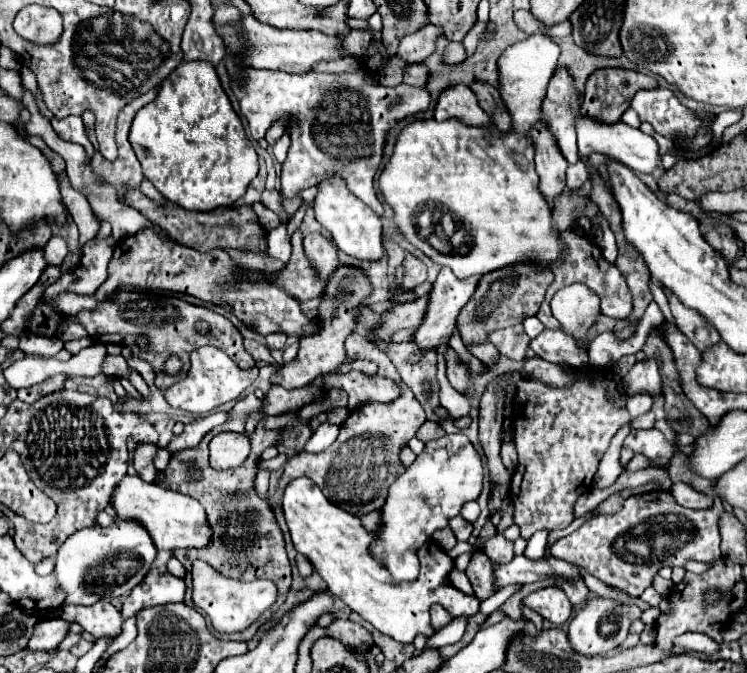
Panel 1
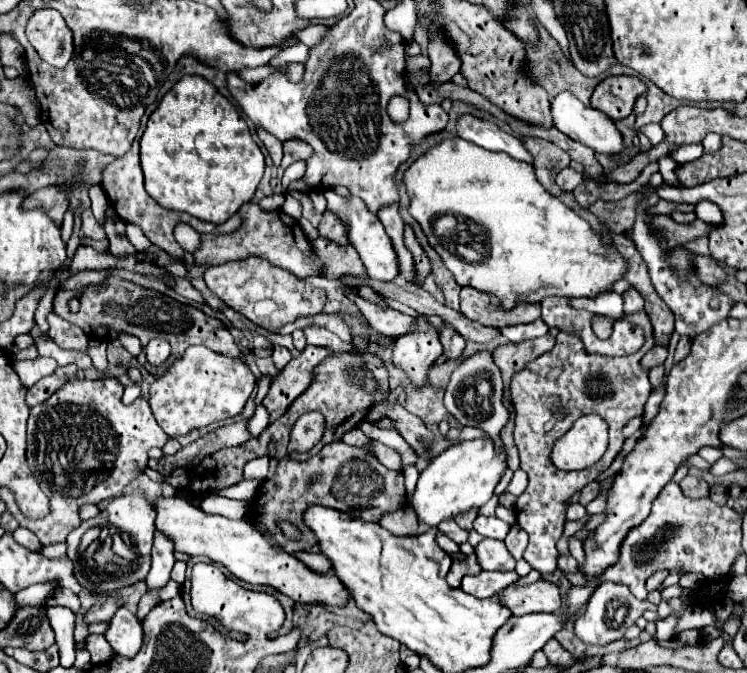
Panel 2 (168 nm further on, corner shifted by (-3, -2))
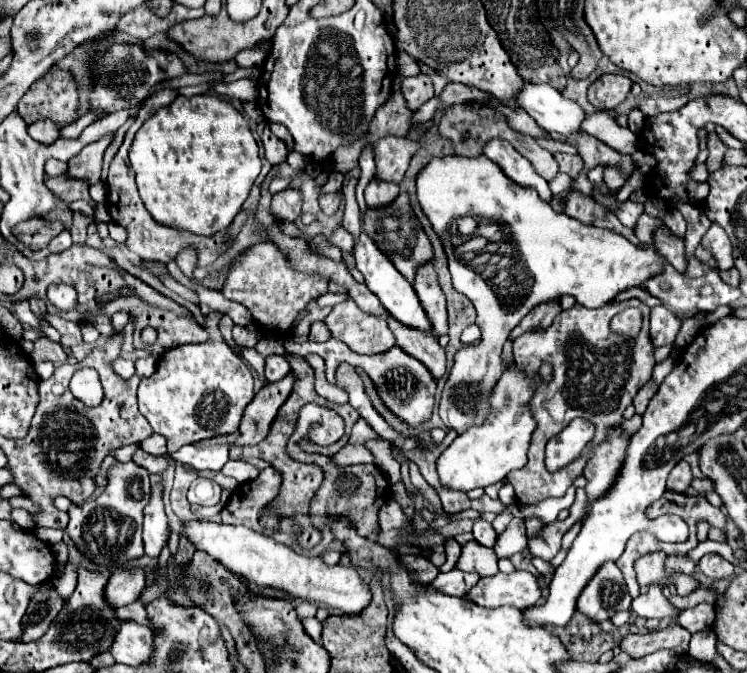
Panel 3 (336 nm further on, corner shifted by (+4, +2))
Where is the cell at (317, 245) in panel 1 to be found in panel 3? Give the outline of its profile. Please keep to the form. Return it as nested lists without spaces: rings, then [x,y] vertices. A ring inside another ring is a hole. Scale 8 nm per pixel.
[[[322,194],[320,196],[320,208],[328,216],[332,216],[338,210],[338,204],[340,204],[340,196],[338,194]]]

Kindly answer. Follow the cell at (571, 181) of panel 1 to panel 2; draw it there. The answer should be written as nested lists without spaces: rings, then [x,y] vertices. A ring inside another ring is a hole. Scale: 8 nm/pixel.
[[[563,168],[559,174],[557,174],[557,186],[565,192],[571,192],[573,188],[577,188],[581,182],[583,182],[583,174],[581,172],[575,172],[573,168]]]

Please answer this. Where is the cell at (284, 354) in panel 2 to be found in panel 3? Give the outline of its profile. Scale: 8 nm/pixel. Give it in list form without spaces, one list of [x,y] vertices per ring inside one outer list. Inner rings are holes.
[[[270,356],[270,358],[266,358],[266,372],[264,372],[264,376],[266,376],[268,382],[278,382],[288,372],[290,372],[290,364],[282,356]]]

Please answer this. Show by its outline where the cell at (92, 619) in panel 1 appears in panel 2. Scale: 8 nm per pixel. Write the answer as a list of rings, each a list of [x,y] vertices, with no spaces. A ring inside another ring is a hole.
[[[119,608],[109,620],[105,640],[111,644],[111,648],[117,654],[135,656],[143,642],[143,630],[135,614],[131,614],[127,608]]]

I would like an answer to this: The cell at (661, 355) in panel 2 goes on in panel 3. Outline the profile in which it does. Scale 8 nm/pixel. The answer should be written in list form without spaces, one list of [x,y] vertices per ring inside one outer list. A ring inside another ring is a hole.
[[[656,306],[650,312],[650,338],[654,348],[664,346],[664,344],[672,344],[678,330],[680,330],[682,320],[672,314],[668,308],[664,306]]]

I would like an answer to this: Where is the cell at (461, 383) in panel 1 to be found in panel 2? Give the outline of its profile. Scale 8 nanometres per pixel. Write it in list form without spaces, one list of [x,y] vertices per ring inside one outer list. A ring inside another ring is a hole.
[[[445,324],[443,328],[439,328],[439,340],[441,340],[443,348],[445,348],[443,354],[445,354],[447,360],[457,360],[463,354],[463,350],[465,350],[463,336],[457,334],[455,328],[449,326],[449,324]]]

